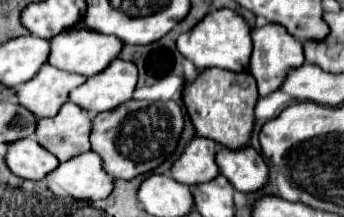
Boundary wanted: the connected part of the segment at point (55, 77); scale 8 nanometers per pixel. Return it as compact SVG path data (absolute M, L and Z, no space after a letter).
M46 64L38 72L38 76L32 78L28 84L22 84L16 90L16 94L18 102L24 104L24 108L36 112L38 118L46 118L46 116L56 116L62 104L68 102L70 92L82 86L84 82L86 76L70 74Z

